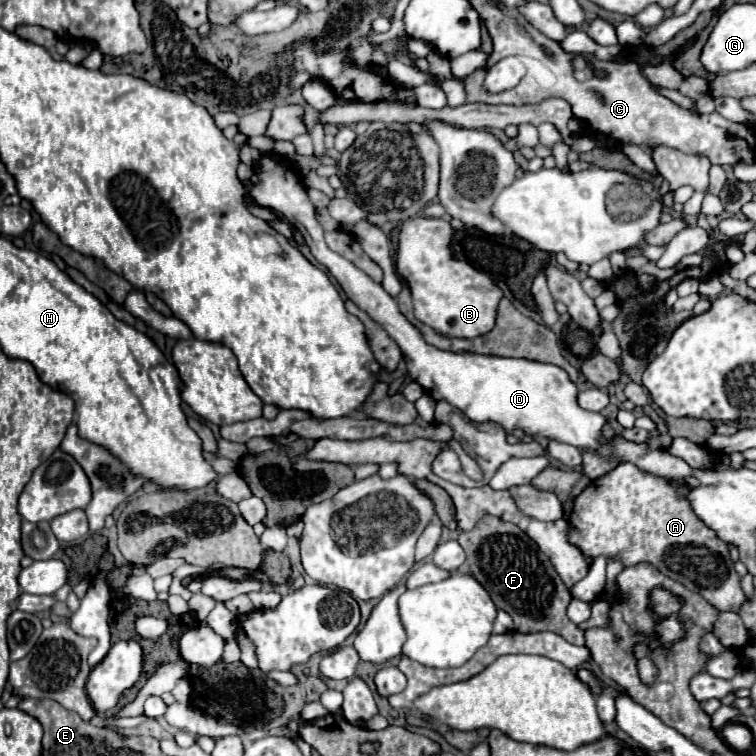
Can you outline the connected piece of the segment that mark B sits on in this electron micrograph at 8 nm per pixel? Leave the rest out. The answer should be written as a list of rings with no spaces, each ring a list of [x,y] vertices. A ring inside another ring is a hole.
[[[423,215],[403,221],[397,249],[397,271],[409,283],[415,317],[421,323],[427,323],[435,331],[449,337],[471,339],[487,333],[493,327],[497,303],[503,297],[503,291],[491,281],[489,275],[451,257],[451,237],[453,229],[449,221]]]

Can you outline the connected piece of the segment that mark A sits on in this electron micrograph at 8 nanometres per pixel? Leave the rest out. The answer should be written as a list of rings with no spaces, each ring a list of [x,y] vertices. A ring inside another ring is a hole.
[[[621,463],[575,499],[569,519],[569,541],[587,557],[621,557],[623,565],[649,561],[667,577],[703,595],[719,611],[737,613],[745,603],[741,575],[729,557],[729,547],[693,511],[679,489],[641,471],[633,463]]]

